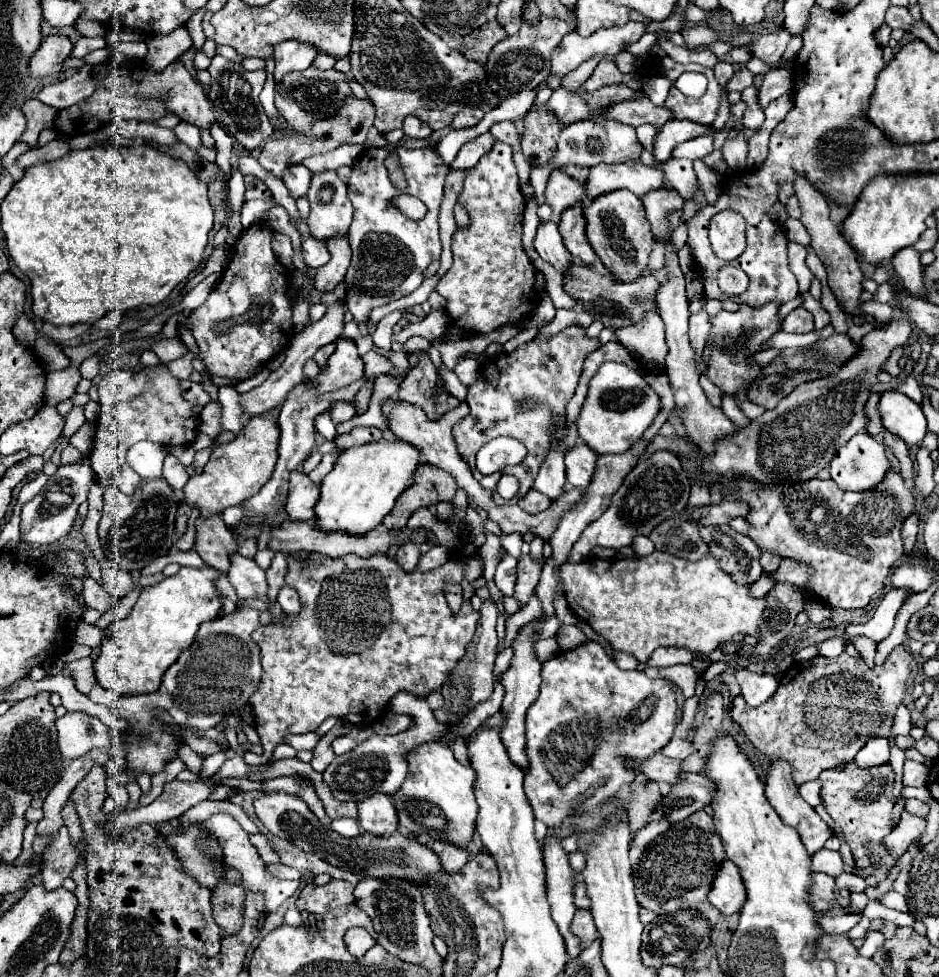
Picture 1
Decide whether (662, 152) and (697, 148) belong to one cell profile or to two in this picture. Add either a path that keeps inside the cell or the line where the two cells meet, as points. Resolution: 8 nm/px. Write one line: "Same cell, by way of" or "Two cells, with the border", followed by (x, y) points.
Two cells, with the border (671, 158), (671, 153), (677, 145), (685, 143), (685, 141), (690, 141), (691, 139), (701, 138), (702, 136), (710, 135), (713, 131)

